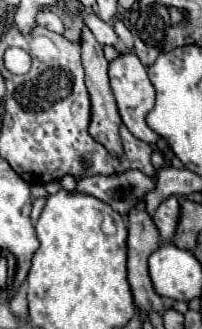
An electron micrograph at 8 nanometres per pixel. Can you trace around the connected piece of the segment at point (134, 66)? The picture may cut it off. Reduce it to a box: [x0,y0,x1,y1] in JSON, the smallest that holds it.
[109,52,159,144]

